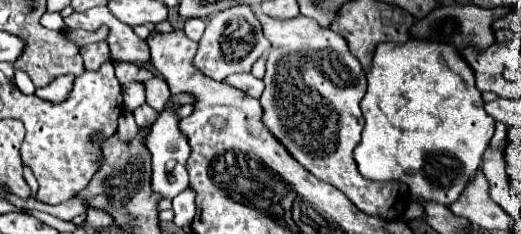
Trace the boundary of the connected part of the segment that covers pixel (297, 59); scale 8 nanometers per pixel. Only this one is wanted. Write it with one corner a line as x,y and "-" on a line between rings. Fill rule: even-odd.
267,16
259,18
263,24
263,34
271,42
271,50
267,56
267,72
265,72
265,90
261,94
261,106
263,106
263,124
269,128
269,132
289,150
289,154
303,164
309,172
313,172
319,180
325,180
347,194
347,198
363,212
367,214
379,214
383,218
397,218
399,212
403,216
407,204
409,204
409,188
405,184
397,182
371,182
365,180
357,172
357,162
353,160
353,150
361,140
363,132
363,114
359,108
359,102
365,94
367,80
363,74
363,68
359,60
349,52
345,40
331,32
329,28
321,28
313,18
297,16
291,20
273,20

